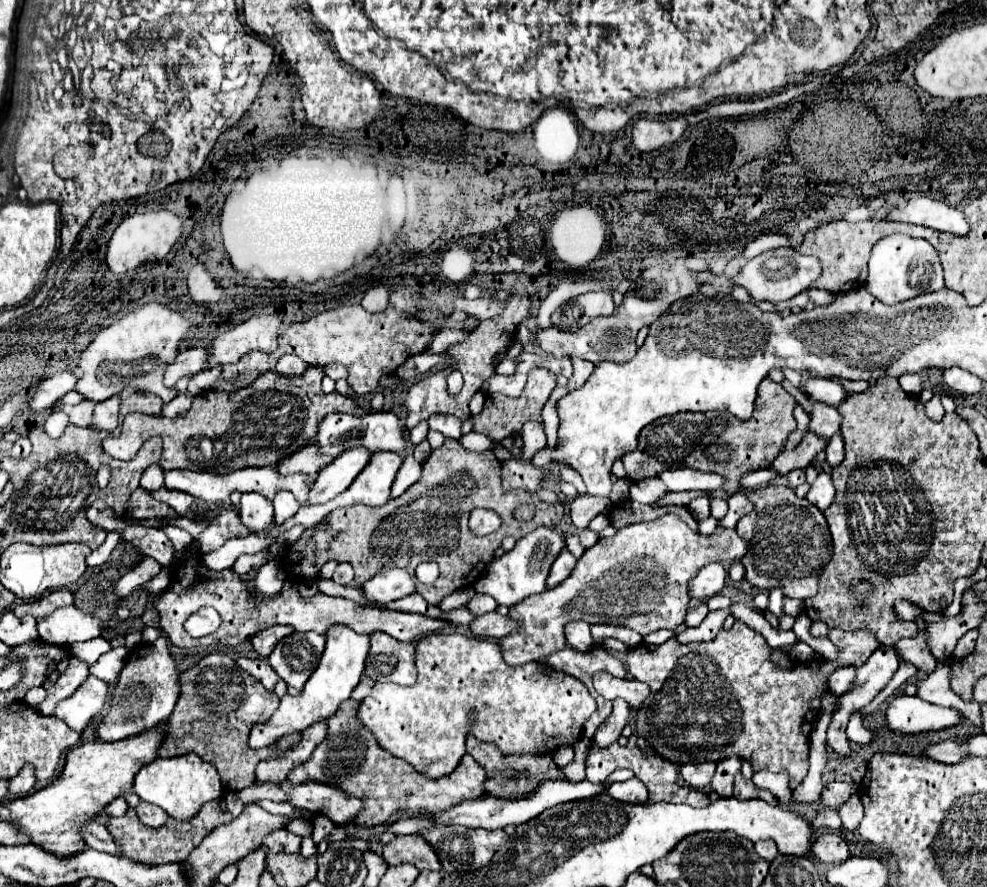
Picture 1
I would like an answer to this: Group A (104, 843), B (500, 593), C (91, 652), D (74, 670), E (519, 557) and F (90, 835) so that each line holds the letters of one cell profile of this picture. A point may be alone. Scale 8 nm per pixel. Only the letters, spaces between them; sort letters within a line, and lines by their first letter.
A F
B E
C
D

